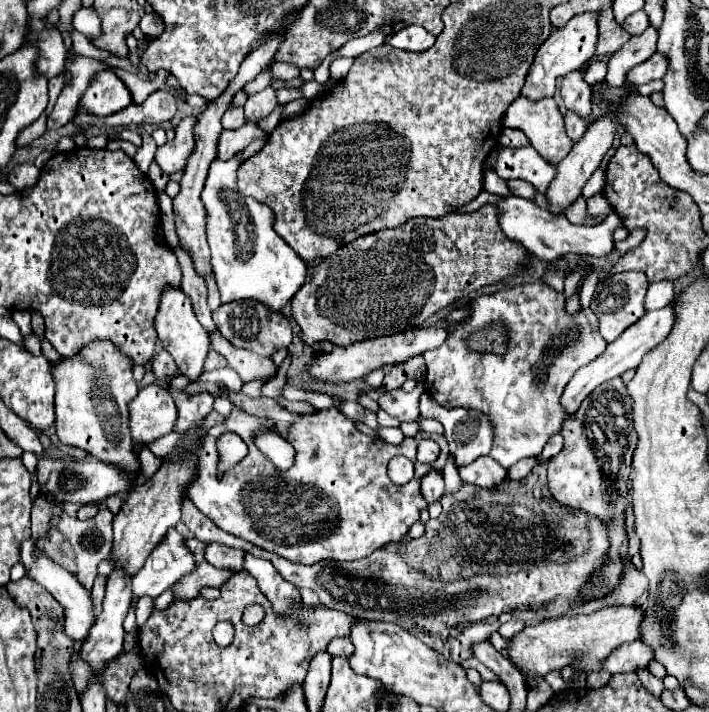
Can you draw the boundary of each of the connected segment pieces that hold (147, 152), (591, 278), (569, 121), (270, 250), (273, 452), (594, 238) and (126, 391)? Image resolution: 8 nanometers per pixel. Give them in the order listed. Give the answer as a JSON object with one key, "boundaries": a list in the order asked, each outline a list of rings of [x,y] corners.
{"boundaries":[[[[142,135],[142,145],[138,147],[138,153],[136,153],[134,161],[136,161],[136,165],[138,165],[144,173],[148,171],[152,159],[154,159],[154,153],[156,153],[156,143],[154,143],[154,139],[152,139],[150,135]]],[[[595,269],[590,273],[584,285],[582,285],[582,291],[580,292],[581,307],[589,306],[594,294],[597,282],[599,281],[599,270]]],[[[566,111],[564,113],[564,119],[566,119],[566,131],[568,131],[568,137],[572,137],[574,141],[578,141],[584,131],[586,131],[586,119],[572,113],[572,111]]],[[[268,135],[254,139],[244,149],[242,159],[214,159],[202,191],[202,203],[206,207],[206,233],[212,251],[210,263],[214,267],[214,277],[220,289],[222,303],[254,299],[266,305],[270,311],[282,313],[294,293],[304,285],[306,265],[302,257],[294,253],[294,249],[272,229],[272,211],[252,197],[240,195],[236,189],[236,171],[240,163],[250,155],[258,153],[264,147],[266,139]]],[[[262,431],[256,437],[258,449],[278,467],[278,469],[288,469],[294,463],[294,449],[290,443],[286,443],[282,437],[278,437],[272,431]]],[[[514,195],[500,197],[500,201],[496,201],[494,207],[496,207],[498,225],[506,233],[506,237],[524,245],[530,253],[534,253],[544,263],[552,263],[554,259],[566,253],[578,253],[578,255],[588,255],[588,257],[610,255],[614,251],[613,226],[621,224],[618,215],[613,212],[605,218],[602,225],[596,225],[596,227],[572,225],[564,215],[560,217],[550,215],[546,209],[538,207],[534,201],[524,199],[524,197],[514,197]]],[[[100,341],[52,367],[56,381],[54,425],[60,443],[84,449],[88,455],[110,465],[120,465],[120,469],[138,477],[140,459],[134,453],[134,441],[128,433],[128,401],[138,393],[138,383],[132,377],[132,361],[114,349],[110,341]]]]}

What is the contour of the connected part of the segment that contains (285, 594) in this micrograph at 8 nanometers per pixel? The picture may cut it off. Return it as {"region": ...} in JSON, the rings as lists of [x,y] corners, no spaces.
{"region":[[[250,553],[244,555],[244,569],[256,577],[260,591],[272,601],[272,609],[278,617],[288,617],[288,601],[302,601],[300,591],[284,581],[270,561],[258,559]]]}

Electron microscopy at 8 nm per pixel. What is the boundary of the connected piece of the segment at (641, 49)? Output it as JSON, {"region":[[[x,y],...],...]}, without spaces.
{"region":[[[648,27],[642,35],[632,37],[624,47],[620,47],[608,61],[608,75],[604,83],[608,87],[622,87],[626,83],[626,75],[632,67],[640,65],[648,57],[656,53],[656,29]]]}

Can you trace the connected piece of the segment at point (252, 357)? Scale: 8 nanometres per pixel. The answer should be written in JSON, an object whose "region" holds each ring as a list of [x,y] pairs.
{"region":[[[210,333],[210,345],[214,351],[218,351],[220,355],[226,357],[228,367],[232,367],[244,383],[254,381],[254,379],[268,383],[278,375],[278,367],[272,363],[272,359],[260,357],[252,351],[236,349],[220,333]]]}

